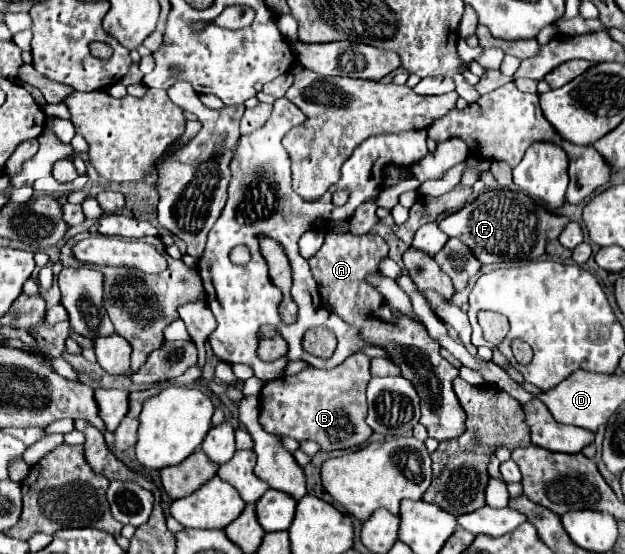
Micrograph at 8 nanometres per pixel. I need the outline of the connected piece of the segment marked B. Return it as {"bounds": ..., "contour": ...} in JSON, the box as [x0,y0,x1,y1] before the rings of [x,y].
{"bounds":[259,353,373,451],"contour":[[[353,353],[347,361],[333,369],[303,369],[293,377],[273,379],[263,385],[259,393],[261,425],[273,435],[287,435],[297,441],[311,439],[323,451],[349,449],[367,443],[373,429],[365,423],[367,401],[365,389],[371,381],[371,359],[363,353]]]}

